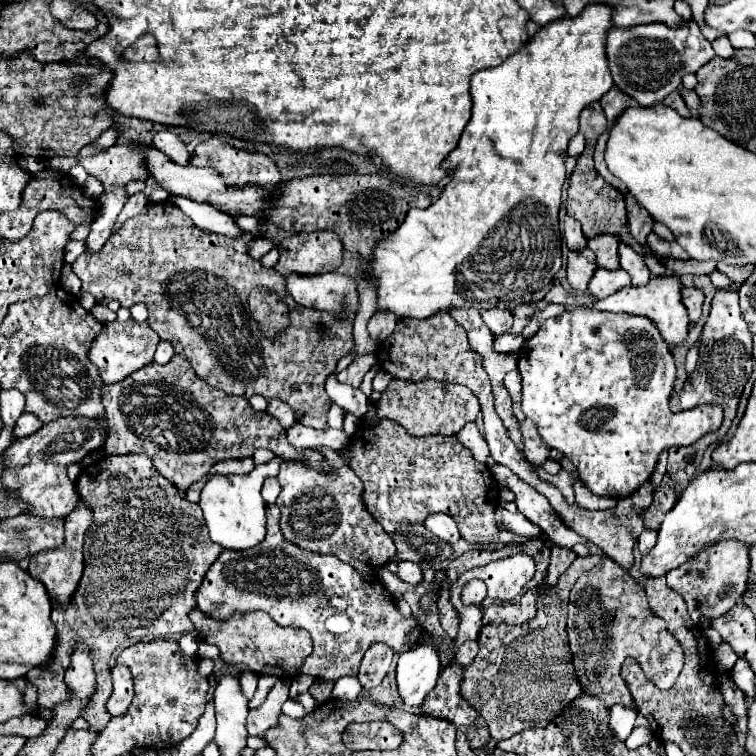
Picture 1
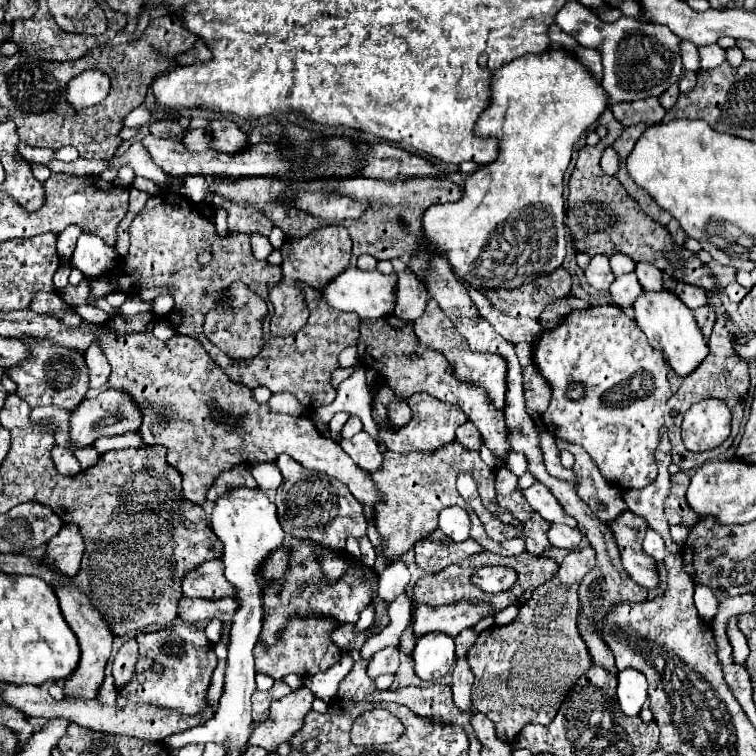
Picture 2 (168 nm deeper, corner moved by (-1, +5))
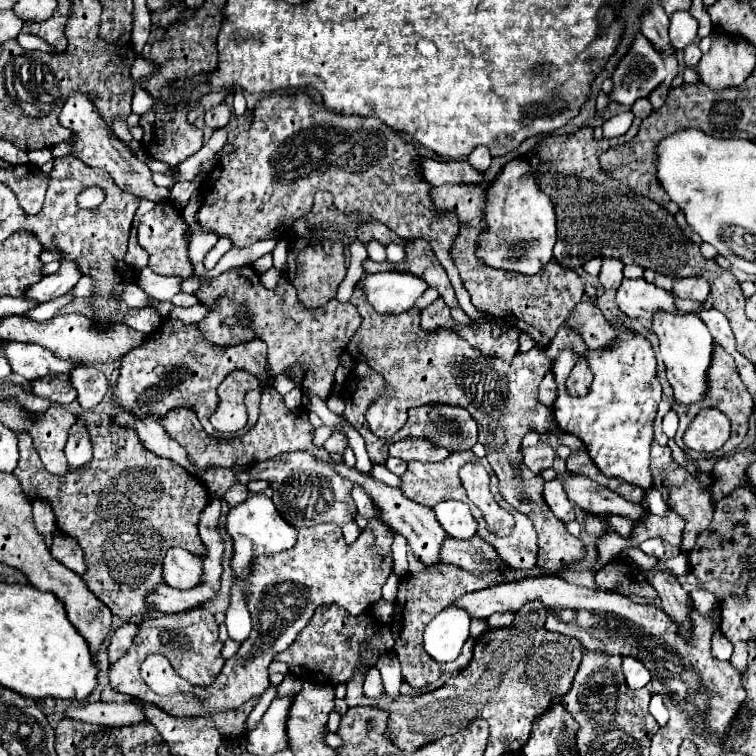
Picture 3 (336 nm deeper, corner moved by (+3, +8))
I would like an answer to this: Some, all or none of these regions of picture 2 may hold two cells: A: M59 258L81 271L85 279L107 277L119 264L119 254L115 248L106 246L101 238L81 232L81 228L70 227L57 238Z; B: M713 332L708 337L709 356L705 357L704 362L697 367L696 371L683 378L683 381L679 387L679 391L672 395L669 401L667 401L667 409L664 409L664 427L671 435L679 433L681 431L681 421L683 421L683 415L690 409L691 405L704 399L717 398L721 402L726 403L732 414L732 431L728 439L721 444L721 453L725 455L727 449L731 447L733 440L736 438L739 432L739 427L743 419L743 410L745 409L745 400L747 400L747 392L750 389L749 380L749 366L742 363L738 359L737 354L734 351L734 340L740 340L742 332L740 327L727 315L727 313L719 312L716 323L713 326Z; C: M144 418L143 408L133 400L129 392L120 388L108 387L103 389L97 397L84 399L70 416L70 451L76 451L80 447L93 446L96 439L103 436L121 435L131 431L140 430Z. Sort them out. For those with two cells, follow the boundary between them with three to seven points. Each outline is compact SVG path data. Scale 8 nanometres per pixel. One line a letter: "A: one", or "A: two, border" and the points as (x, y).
A: two, border (82, 232), (78, 236), (73, 252), (66, 262)
B: one
C: one

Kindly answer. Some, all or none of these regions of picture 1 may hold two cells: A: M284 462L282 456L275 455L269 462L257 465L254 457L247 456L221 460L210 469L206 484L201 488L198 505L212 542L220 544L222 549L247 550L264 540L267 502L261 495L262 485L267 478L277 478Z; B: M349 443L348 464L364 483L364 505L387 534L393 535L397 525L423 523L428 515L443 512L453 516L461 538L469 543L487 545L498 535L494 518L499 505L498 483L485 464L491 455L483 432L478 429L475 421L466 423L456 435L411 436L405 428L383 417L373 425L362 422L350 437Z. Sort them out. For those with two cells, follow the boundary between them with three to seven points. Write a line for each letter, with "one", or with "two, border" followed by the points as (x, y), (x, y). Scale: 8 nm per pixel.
A: two, border (257, 465), (244, 474), (216, 473), (209, 475)
B: two, border (455, 435), (477, 461), (484, 463)

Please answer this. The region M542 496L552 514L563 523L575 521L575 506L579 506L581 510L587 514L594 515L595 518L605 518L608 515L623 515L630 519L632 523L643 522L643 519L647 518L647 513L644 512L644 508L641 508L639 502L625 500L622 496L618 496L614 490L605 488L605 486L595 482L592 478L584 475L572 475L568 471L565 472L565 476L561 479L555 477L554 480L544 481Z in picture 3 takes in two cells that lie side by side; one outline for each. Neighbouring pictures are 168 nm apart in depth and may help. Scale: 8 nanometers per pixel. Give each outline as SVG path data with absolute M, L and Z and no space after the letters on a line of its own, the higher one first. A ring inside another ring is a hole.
M567 471L560 480L569 501L579 506L585 513L594 515L595 518L623 515L632 523L643 522L643 519L647 518L647 513L644 512L644 508L641 508L639 502L625 500L614 490L605 488L592 478L572 475Z
M555 477L554 480L544 481L542 496L549 510L558 520L563 523L575 521L575 505L569 501L560 478Z

